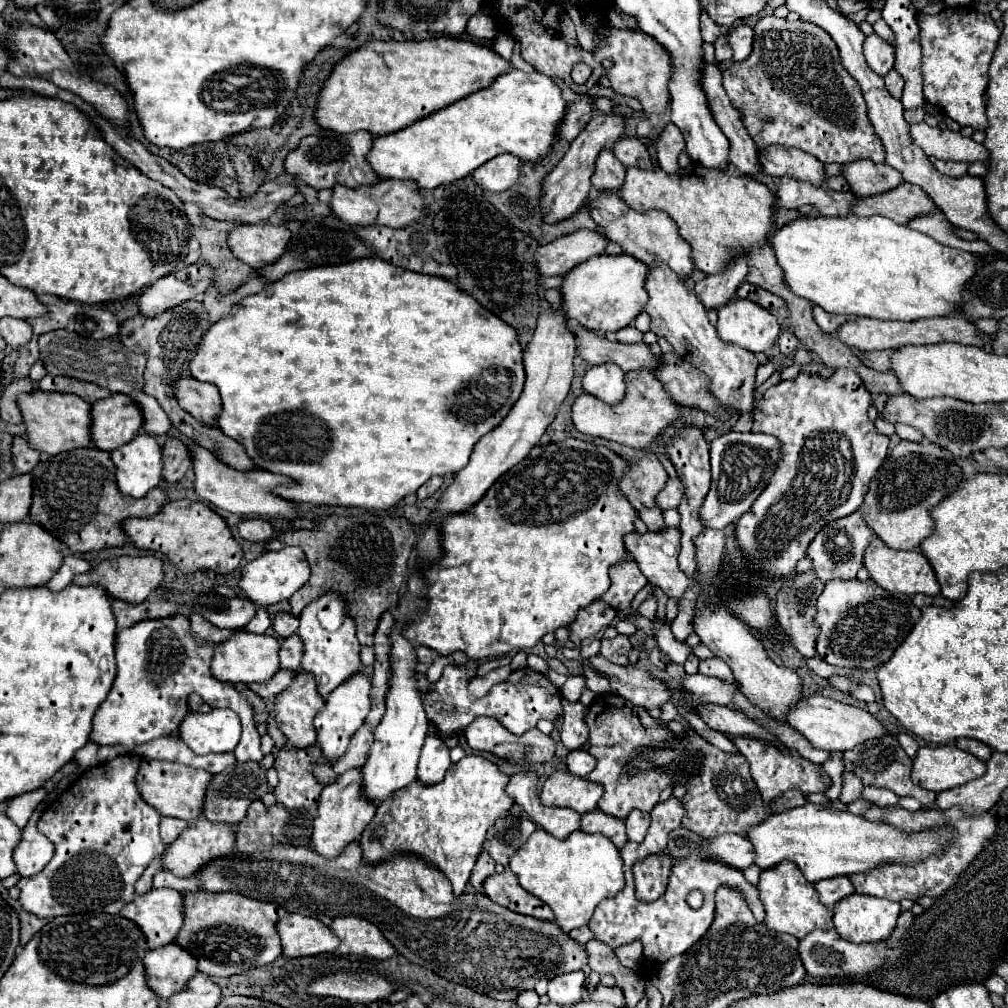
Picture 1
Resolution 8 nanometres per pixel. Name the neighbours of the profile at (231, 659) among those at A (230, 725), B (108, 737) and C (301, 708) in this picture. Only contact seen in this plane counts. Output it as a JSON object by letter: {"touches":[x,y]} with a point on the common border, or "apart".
{"A":"apart","B":{"touches":[210,671]},"C":"apart"}

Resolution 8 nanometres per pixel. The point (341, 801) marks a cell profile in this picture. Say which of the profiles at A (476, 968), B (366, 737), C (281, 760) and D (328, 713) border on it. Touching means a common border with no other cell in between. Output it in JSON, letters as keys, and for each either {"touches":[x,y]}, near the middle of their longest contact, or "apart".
{"A":{"touches":[329,858]},"B":{"touches":[348,770]},"C":{"touches":[317,798]},"D":{"touches":[332,783]}}

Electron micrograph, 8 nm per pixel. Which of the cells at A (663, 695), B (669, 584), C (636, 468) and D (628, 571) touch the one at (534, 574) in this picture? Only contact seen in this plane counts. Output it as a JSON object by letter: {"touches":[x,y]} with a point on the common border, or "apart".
{"A":"apart","B":{"touches":[624,543]},"C":{"touches":[622,491]},"D":{"touches":[609,576]}}

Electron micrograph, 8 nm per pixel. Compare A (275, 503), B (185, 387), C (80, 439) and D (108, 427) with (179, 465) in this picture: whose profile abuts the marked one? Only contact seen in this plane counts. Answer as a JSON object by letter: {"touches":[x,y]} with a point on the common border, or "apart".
{"A":{"touches":[190,456]},"B":"apart","C":"apart","D":"apart"}

